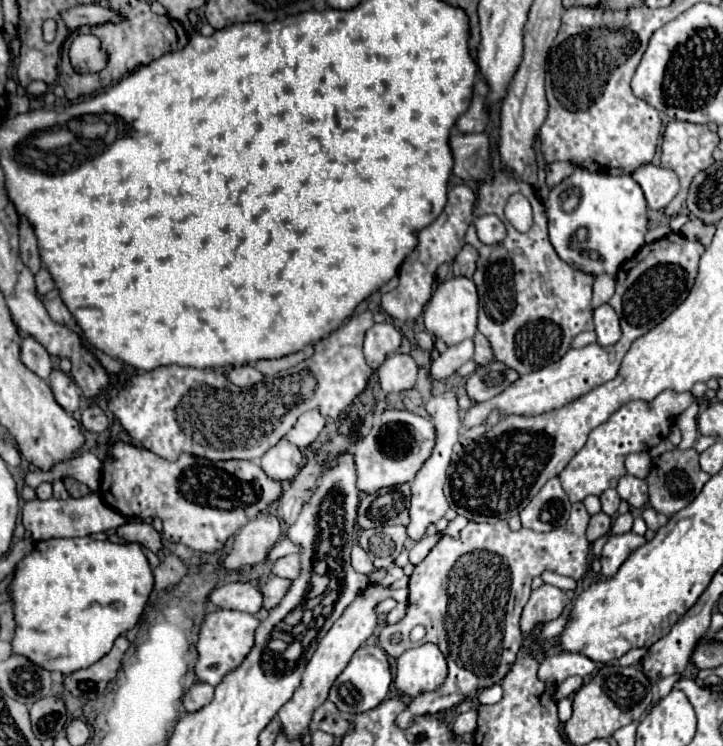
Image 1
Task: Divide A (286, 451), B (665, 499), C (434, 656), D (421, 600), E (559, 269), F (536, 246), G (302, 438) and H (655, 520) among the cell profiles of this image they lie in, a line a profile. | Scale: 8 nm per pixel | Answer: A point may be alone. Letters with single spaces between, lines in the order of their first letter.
A
B
C
D
E F
G
H

